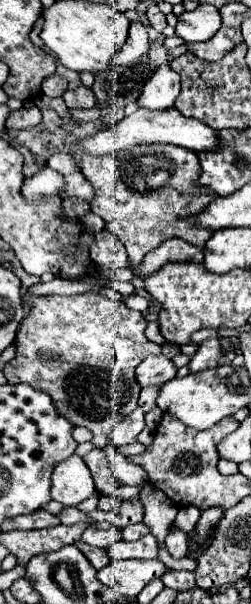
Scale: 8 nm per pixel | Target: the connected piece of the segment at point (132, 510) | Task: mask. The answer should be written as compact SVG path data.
M139 498L125 500L117 512L103 512L103 510L93 510L91 518L95 522L111 522L117 528L125 528L129 524L137 524L143 518L143 508Z

